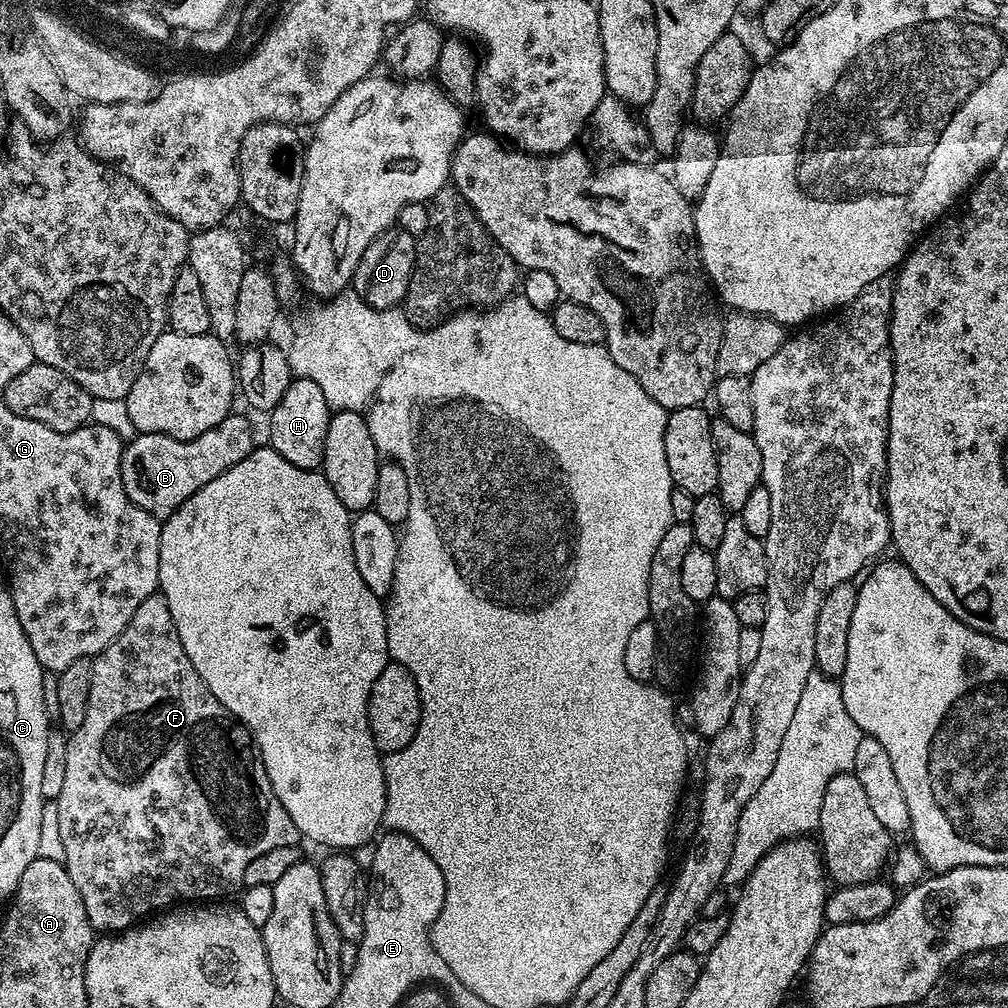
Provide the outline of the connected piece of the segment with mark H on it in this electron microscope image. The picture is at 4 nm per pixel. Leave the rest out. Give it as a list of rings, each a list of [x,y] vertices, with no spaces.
[[[293,379],[291,386],[282,394],[282,402],[274,406],[274,410],[267,417],[267,443],[286,462],[299,468],[319,469],[324,463],[324,447],[326,446],[326,430],[332,417],[332,412],[326,402],[326,394],[315,382]]]

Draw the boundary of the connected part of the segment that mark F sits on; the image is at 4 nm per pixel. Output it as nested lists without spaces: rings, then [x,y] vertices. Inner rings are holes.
[[[157,594],[146,598],[146,602],[142,602],[138,606],[138,610],[134,610],[134,618],[130,618],[126,630],[122,630],[122,634],[118,634],[118,638],[114,638],[114,642],[110,642],[110,646],[106,646],[106,650],[102,650],[96,656],[91,657],[91,661],[90,702],[86,702],[86,718],[83,720],[82,726],[78,726],[78,730],[67,737],[66,778],[63,779],[62,792],[58,794],[54,803],[58,810],[58,831],[62,837],[62,850],[64,851],[63,866],[70,874],[70,879],[73,880],[74,886],[78,886],[78,894],[82,894],[82,902],[86,906],[86,914],[90,918],[90,926],[97,933],[115,934],[117,932],[123,932],[125,928],[131,928],[133,924],[143,921],[145,918],[151,917],[161,910],[171,909],[181,902],[215,901],[212,900],[215,896],[224,896],[231,888],[237,887],[236,889],[239,889],[243,885],[246,866],[250,866],[250,861],[253,858],[258,858],[258,854],[266,854],[266,850],[275,850],[278,846],[299,845],[301,843],[302,837],[298,826],[294,826],[290,814],[286,814],[282,802],[278,802],[278,798],[270,786],[270,778],[266,774],[266,766],[260,761],[260,753],[253,741],[252,733],[249,732],[246,725],[241,724],[235,716],[228,713],[222,706],[222,702],[218,702],[218,698],[214,698],[214,694],[210,694],[206,682],[202,682],[198,670],[194,670],[194,662],[190,662],[186,650],[182,650],[182,642],[178,638],[178,630],[174,626],[174,618],[170,618],[170,606],[166,606],[163,596]]]

